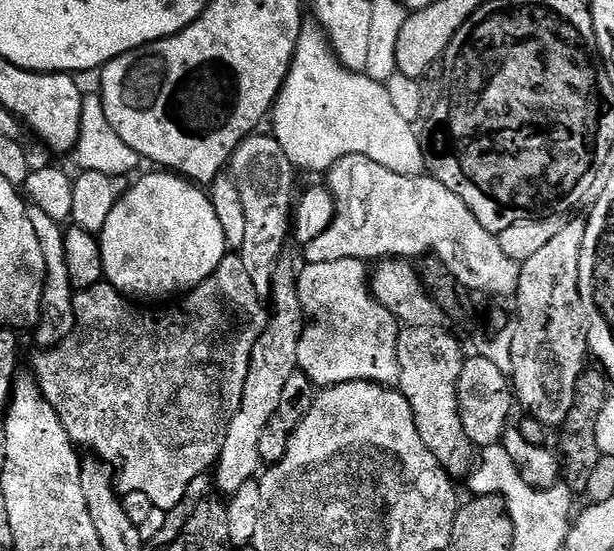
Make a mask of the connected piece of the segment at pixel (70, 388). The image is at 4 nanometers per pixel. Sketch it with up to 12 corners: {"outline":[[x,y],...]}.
{"outline":[[240,253],[170,310],[104,280],[31,371],[118,494],[209,474],[271,315]]}

